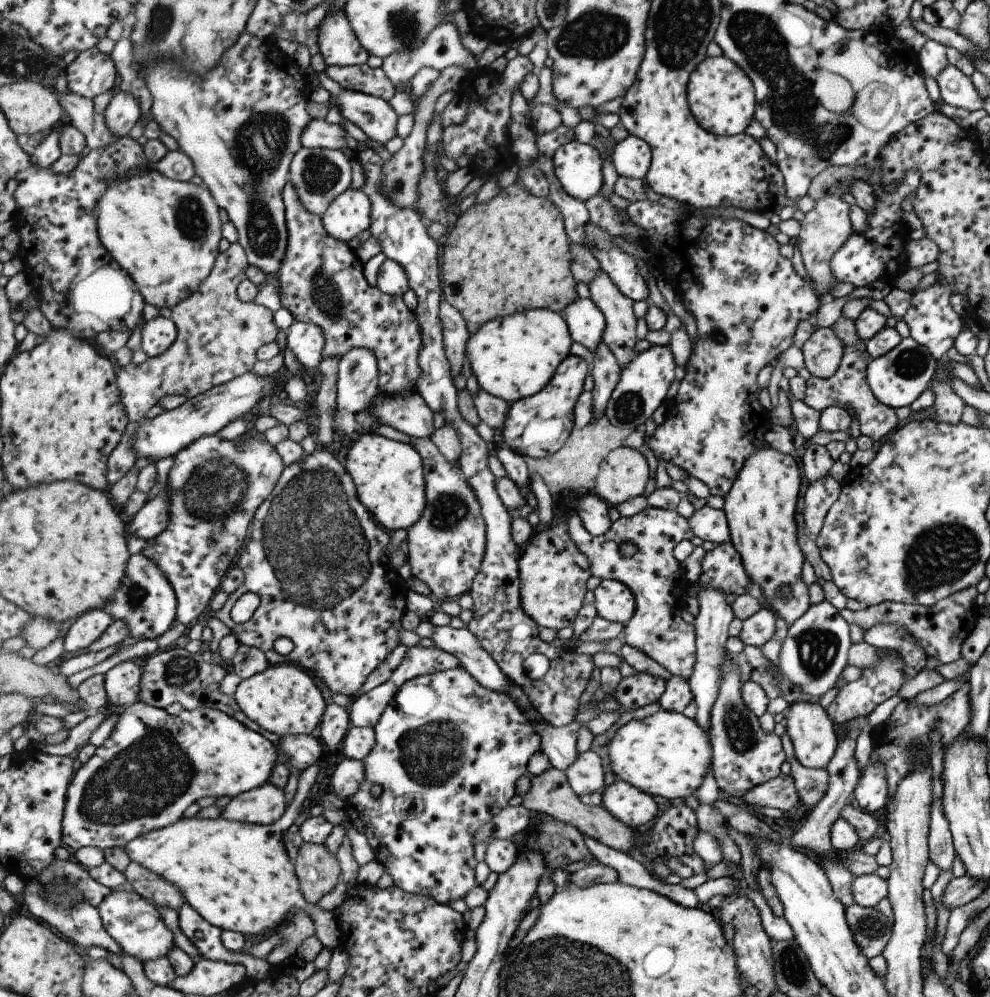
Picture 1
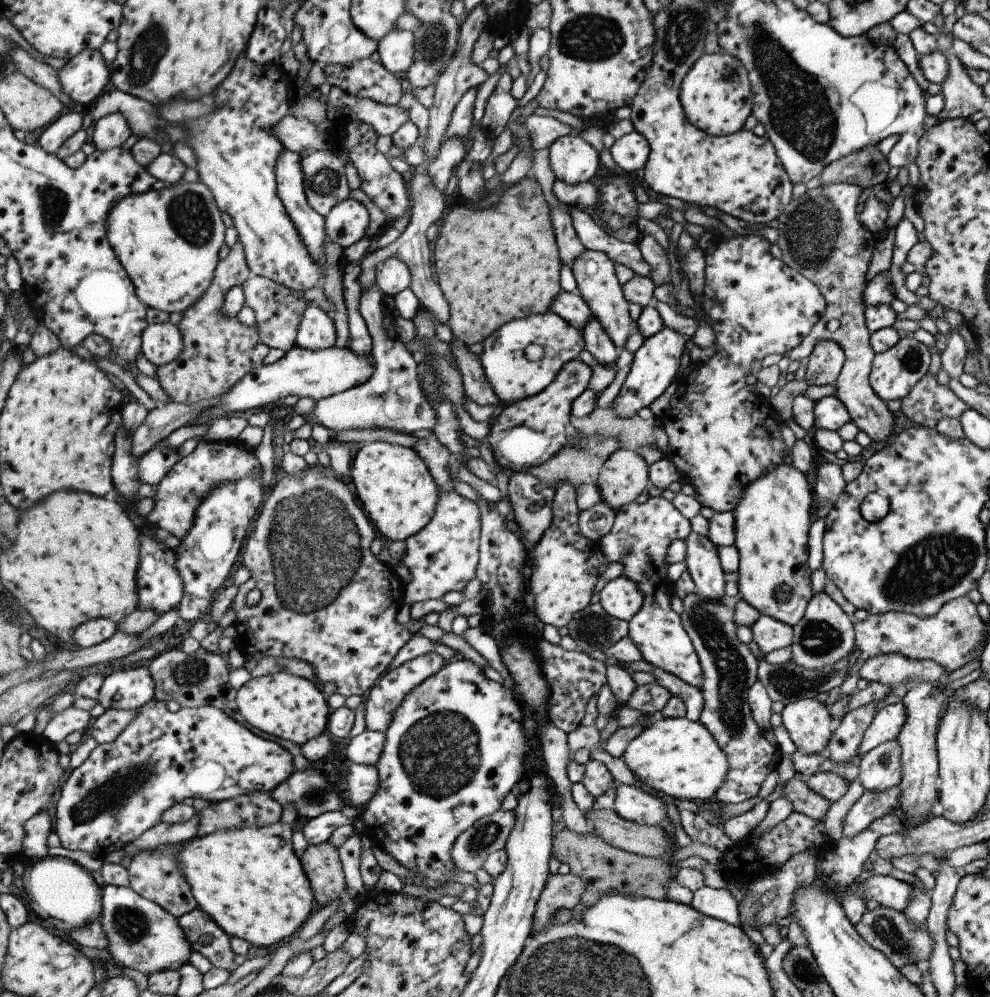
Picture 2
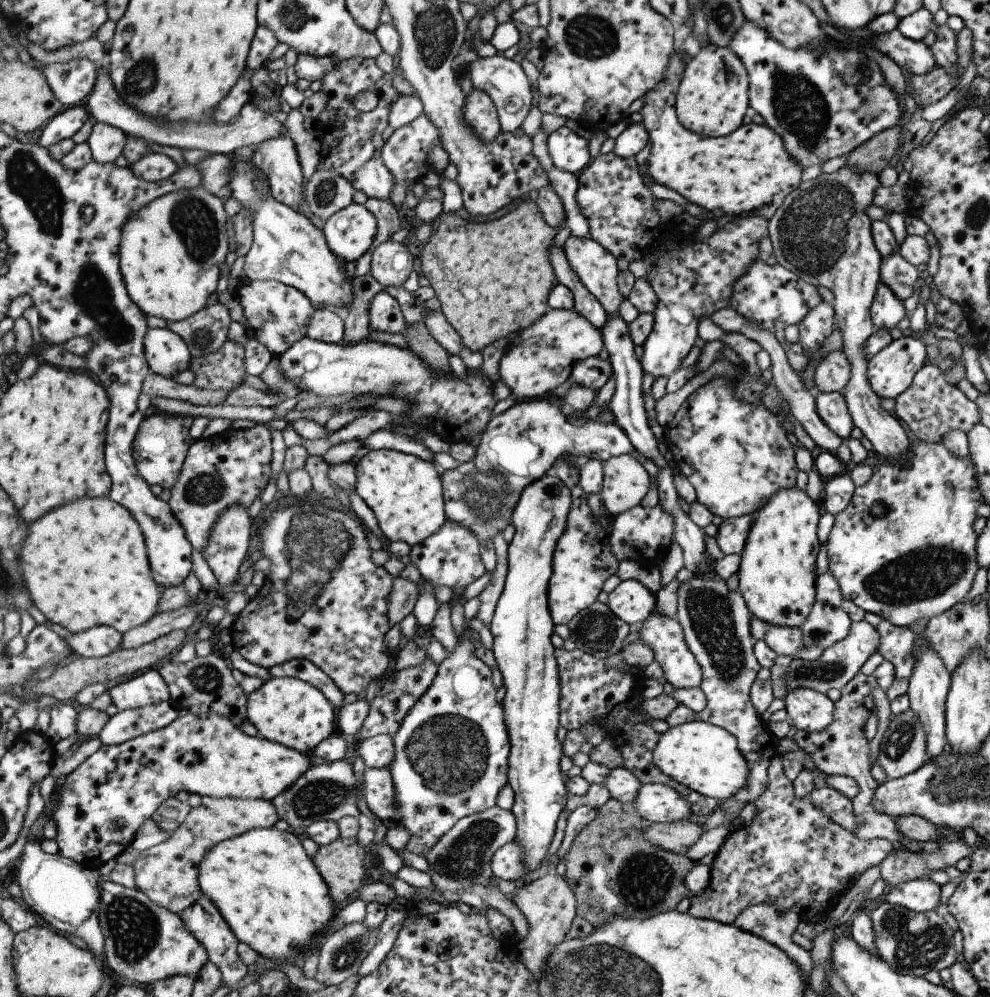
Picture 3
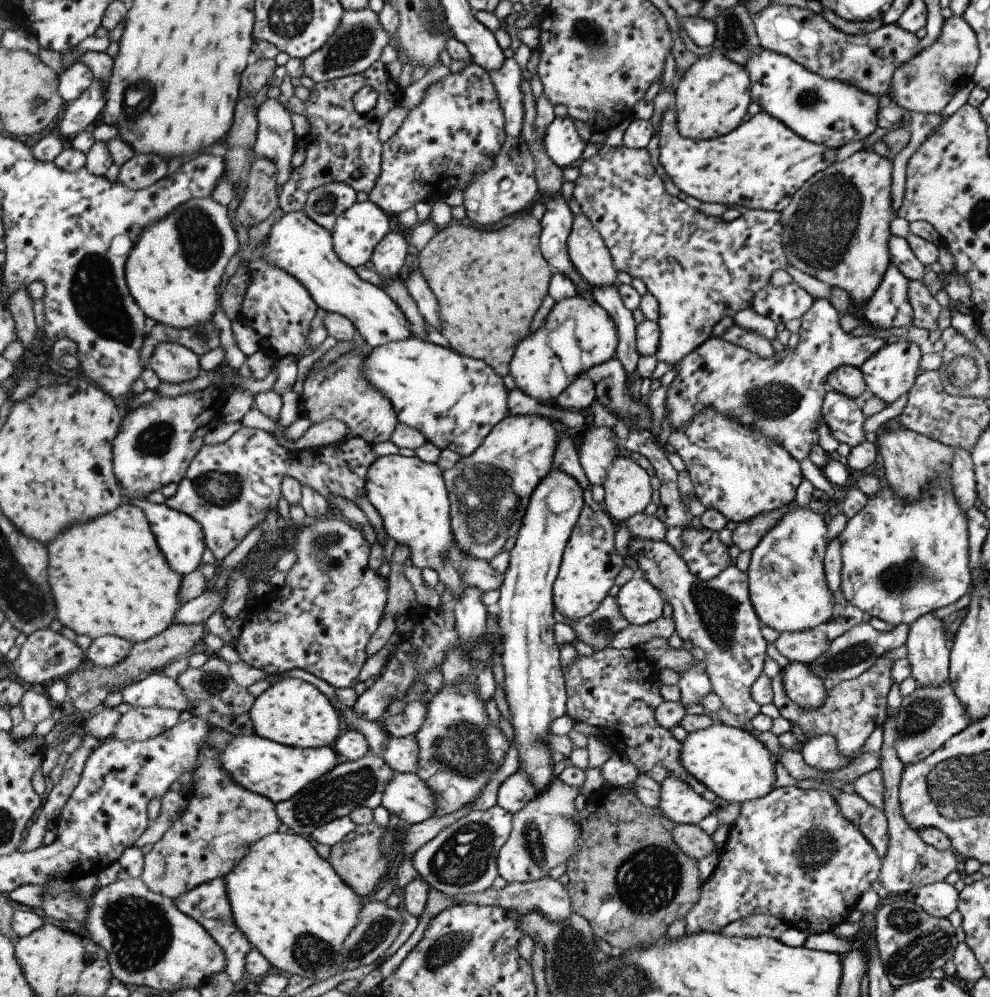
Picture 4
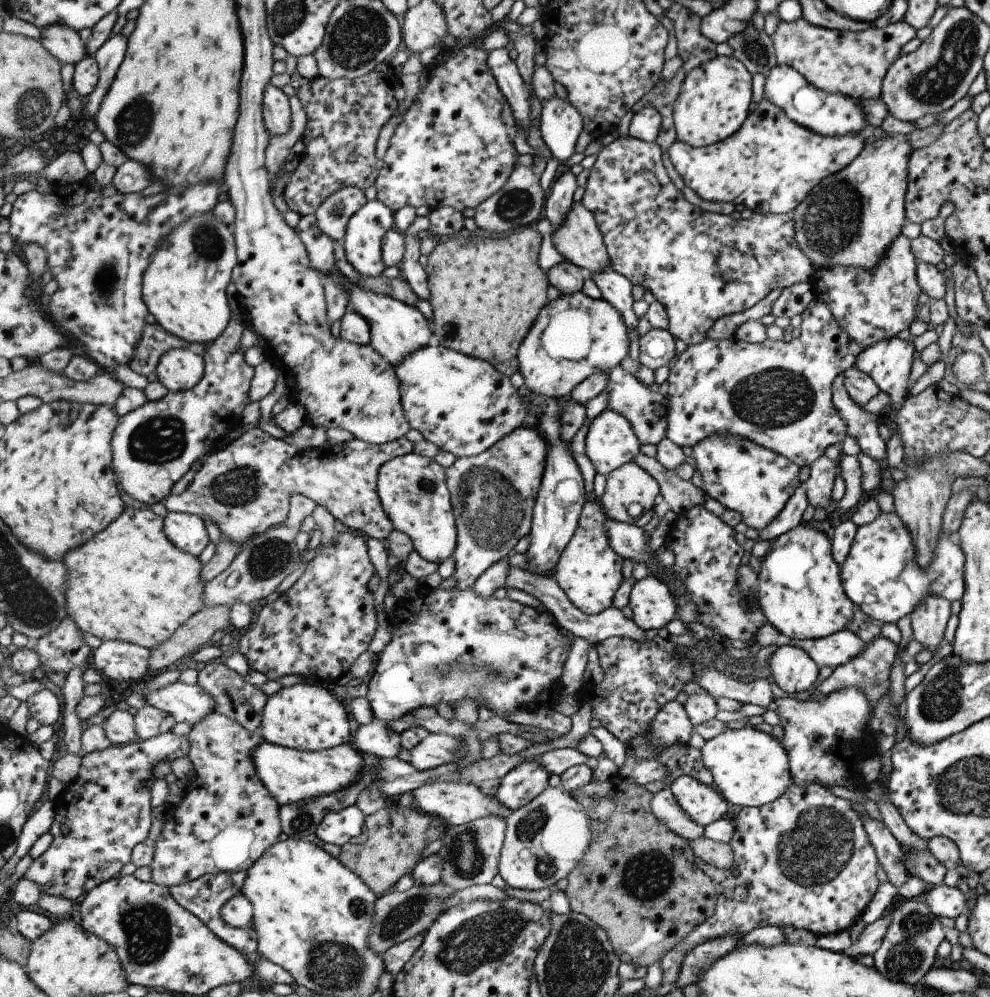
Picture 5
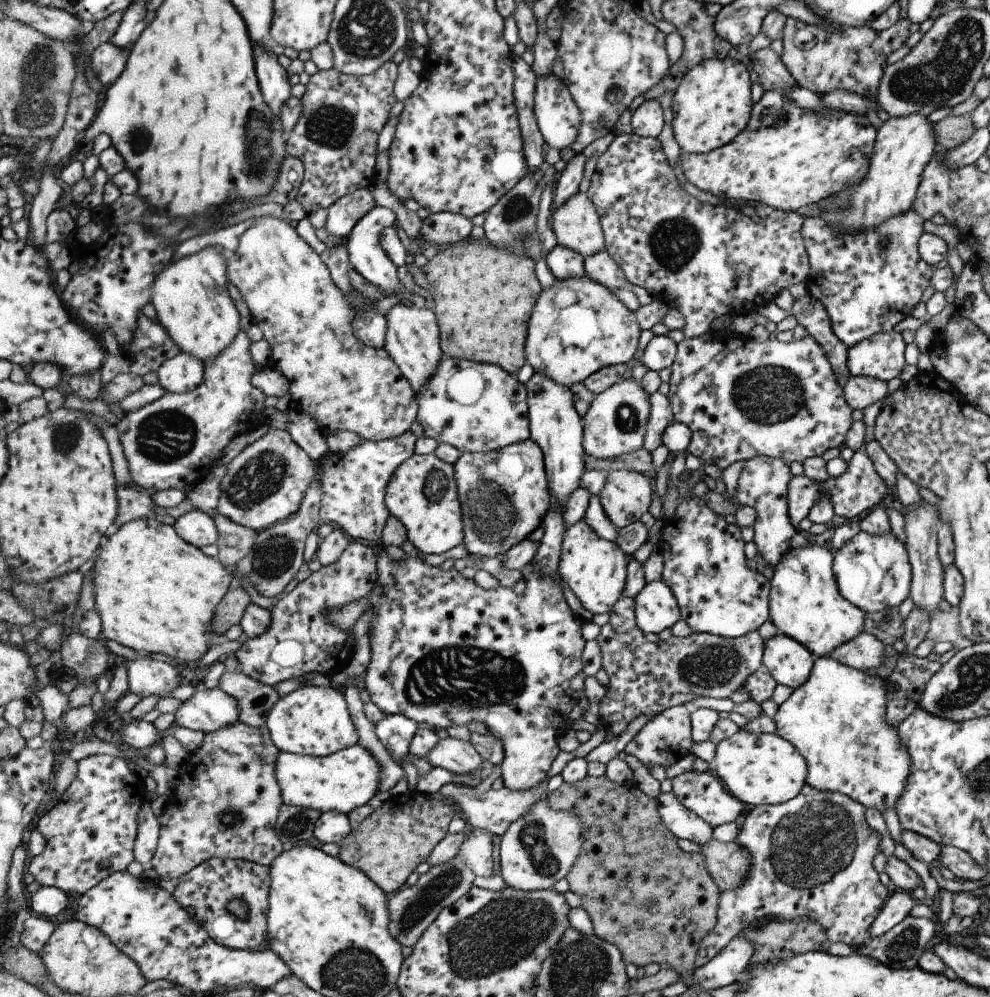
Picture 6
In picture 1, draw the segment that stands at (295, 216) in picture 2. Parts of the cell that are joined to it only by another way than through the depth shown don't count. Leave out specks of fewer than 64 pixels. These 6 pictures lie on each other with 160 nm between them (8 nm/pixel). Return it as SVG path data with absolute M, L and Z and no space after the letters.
M288 182L283 189L286 203L286 219L290 232L289 246L282 270L277 274L281 288L282 306L286 308L294 320L318 324L326 334L325 357L342 356L351 349L365 347L375 351L380 368L380 388L386 393L396 393L403 389L413 389L416 393L418 378L422 373L419 362L419 351L422 347L422 327L415 313L408 309L404 298L384 293L378 286L371 286L366 277L362 258L349 248L347 242L332 237L326 229L321 215L313 214L303 204L298 188Z

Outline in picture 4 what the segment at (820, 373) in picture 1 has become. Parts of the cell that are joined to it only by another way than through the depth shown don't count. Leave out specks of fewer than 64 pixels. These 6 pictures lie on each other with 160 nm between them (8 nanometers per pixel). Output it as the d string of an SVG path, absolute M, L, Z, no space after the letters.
M838 366L826 378L826 390L835 391L856 401L867 395L866 382L857 367Z

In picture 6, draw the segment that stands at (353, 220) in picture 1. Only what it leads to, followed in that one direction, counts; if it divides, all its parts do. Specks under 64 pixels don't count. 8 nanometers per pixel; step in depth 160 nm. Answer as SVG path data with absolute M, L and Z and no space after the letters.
M378 204L358 222L346 241L353 268L357 269L372 285L391 296L407 290L405 284L399 280L398 266L382 245L385 230L387 227L393 227L395 219L397 220L394 210Z

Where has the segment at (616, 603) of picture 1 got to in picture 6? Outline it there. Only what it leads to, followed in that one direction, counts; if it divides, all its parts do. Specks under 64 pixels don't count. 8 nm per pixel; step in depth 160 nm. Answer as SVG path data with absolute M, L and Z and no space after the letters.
M659 580L647 583L636 596L636 619L646 633L659 634L679 620L681 610L677 610L671 591L665 581Z

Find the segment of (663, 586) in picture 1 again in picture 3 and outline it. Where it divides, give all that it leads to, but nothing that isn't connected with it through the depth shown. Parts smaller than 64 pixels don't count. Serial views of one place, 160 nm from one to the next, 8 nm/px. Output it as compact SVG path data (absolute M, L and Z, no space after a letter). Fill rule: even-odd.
M658 504L652 508L636 506L619 517L611 518L609 526L613 554L620 562L633 559L645 566L663 566L673 542L674 519ZM657 612L653 613L642 624L642 637L643 642L655 651L656 660L663 668L664 679L671 684L673 689L692 689L700 686L702 683L701 667L686 645L682 627L679 626L675 618L659 616Z

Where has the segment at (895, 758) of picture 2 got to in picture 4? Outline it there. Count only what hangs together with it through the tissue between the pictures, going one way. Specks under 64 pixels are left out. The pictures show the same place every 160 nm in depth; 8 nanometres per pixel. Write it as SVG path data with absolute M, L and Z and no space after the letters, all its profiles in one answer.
M949 678L940 685L919 685L904 696L896 713L895 750L903 766L919 762L937 750L946 740L961 732L972 720L956 697Z

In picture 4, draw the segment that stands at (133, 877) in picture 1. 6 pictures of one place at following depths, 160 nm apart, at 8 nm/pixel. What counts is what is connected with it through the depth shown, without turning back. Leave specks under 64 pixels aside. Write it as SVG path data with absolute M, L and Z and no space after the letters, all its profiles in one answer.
M211 722L208 739L198 754L199 764L194 773L194 789L192 796L188 799L188 805L146 854L146 865L141 878L153 892L177 900L182 894L202 884L219 877L226 877L236 866L239 866L256 842L270 834L277 833L277 830L281 828L282 821L278 815L276 802L244 787L224 769L220 755L235 737L236 735L231 731Z

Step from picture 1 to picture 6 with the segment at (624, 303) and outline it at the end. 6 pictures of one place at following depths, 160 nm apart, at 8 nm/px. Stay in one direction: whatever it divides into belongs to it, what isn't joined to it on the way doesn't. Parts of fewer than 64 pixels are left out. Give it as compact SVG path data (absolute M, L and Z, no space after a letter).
M588 192L573 193L555 208L550 227L557 236L557 244L591 256L606 248L606 234L602 216Z

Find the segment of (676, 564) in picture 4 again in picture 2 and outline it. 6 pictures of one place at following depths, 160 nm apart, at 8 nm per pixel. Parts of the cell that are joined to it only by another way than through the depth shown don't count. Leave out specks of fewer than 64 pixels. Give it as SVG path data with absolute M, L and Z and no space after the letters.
M694 591L689 592L681 599L683 611L680 614L680 621L685 625L685 629L689 633L690 641L694 650L697 652L698 661L701 663L702 682L699 689L702 692L704 702L701 709L698 722L712 735L719 746L727 754L729 762L729 770L727 778L717 792L713 801L718 804L724 803L740 803L743 800L755 796L761 788L761 782L772 770L777 770L780 761L780 751L777 746L771 746L763 735L764 731L755 724L750 713L747 702L748 688L756 681L756 668L758 660L756 656L749 651L745 643L737 639L735 628L737 624L734 621L734 610L729 609L719 601L708 601L705 597L700 597Z

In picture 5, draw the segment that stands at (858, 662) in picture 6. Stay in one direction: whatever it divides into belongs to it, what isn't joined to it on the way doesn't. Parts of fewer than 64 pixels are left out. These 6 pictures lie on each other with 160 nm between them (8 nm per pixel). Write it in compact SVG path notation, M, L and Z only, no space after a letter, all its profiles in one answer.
M837 631L832 635L820 639L785 640L796 647L802 648L819 667L829 666L834 669L852 658L855 658L864 650L864 642L851 631Z

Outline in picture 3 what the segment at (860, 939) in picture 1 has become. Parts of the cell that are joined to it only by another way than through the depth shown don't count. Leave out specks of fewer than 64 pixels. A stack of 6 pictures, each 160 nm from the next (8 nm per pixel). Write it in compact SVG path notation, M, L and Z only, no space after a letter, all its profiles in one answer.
M885 901L870 913L867 913L867 915L872 922L874 943L876 944L878 958L885 962L888 968L894 970L897 974L922 977L929 970L939 971L942 968L950 967L956 961L955 948L953 948L951 937L954 932L943 920L943 917L936 914L934 910L915 912Z

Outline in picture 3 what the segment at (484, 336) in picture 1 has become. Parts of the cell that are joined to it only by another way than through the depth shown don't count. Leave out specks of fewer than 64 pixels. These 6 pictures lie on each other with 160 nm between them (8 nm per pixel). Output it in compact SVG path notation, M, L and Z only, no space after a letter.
M553 309L543 315L534 325L516 334L512 342L507 346L505 353L500 360L499 374L501 380L516 394L519 401L532 401L545 399L553 394L562 391L572 380L575 365L581 364L591 357L599 357L606 348L605 335L585 315L579 314L576 309Z

